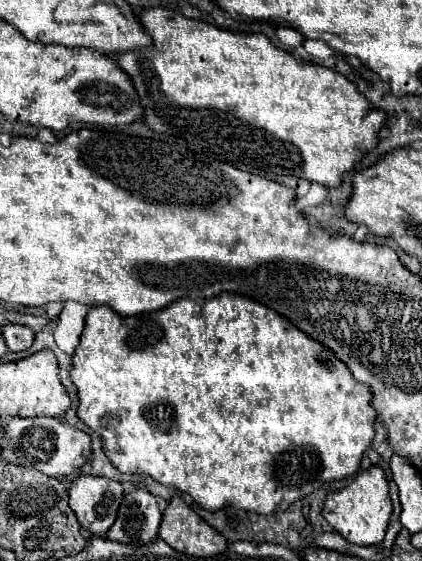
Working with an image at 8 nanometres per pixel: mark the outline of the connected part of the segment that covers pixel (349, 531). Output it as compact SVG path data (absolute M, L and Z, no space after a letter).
M370 467L356 475L356 479L340 491L326 497L322 515L324 519L350 543L376 545L382 543L392 513L392 501L388 495L388 481L382 467Z

